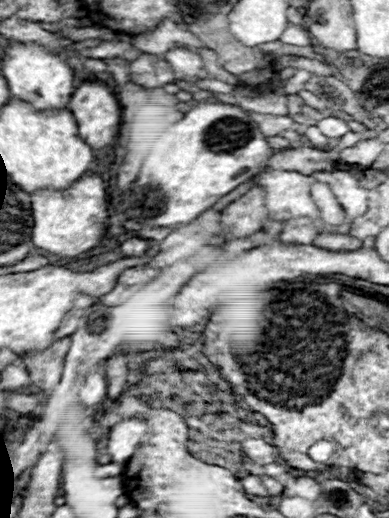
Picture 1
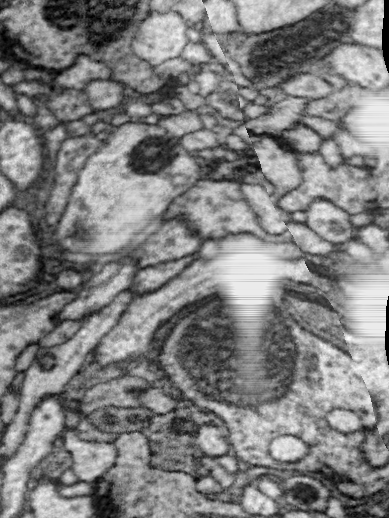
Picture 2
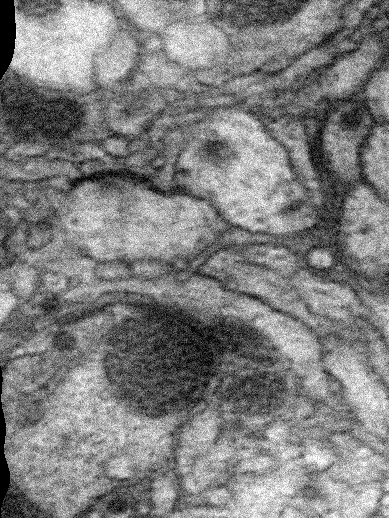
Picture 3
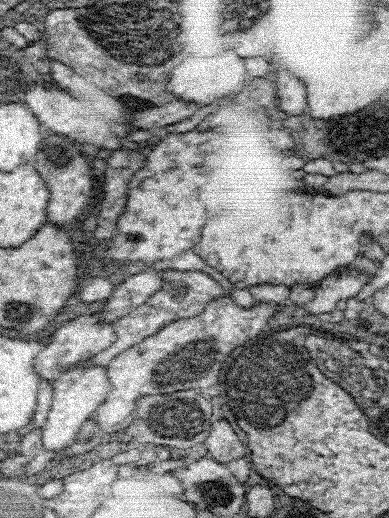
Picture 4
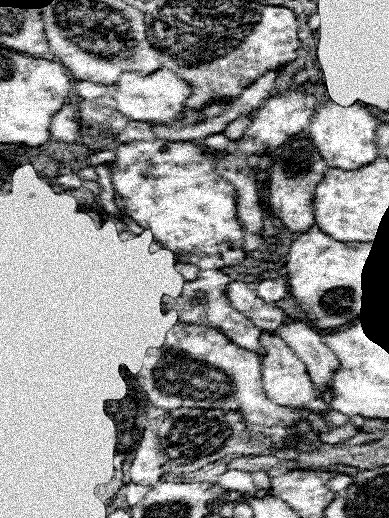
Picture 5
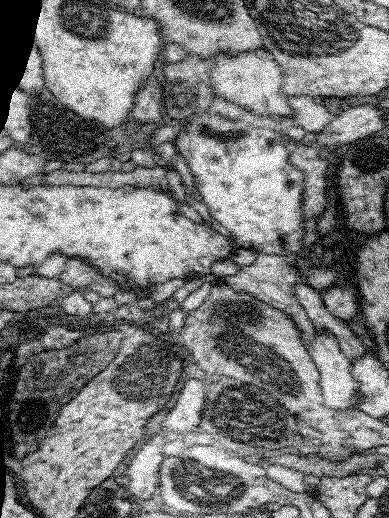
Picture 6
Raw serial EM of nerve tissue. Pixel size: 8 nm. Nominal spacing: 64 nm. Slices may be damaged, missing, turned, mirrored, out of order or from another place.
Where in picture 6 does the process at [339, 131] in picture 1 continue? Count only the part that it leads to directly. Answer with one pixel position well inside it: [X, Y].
[143, 158]

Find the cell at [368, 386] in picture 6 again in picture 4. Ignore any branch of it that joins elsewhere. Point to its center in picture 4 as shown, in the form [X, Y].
[80, 339]

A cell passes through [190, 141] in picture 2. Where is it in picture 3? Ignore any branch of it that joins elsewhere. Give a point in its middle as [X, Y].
[142, 159]

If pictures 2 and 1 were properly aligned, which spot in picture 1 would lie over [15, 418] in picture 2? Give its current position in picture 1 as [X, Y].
[58, 389]

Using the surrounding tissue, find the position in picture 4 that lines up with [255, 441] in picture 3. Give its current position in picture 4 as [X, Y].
[178, 461]

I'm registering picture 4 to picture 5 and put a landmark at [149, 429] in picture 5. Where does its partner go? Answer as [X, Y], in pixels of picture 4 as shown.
[224, 403]

